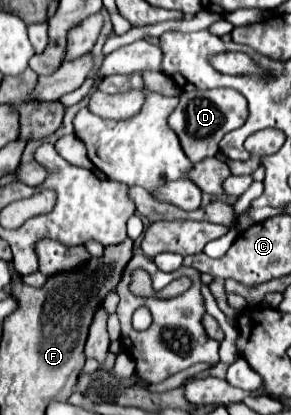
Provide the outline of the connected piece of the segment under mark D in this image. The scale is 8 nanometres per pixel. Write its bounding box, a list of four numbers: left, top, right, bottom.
[169,91,247,163]

